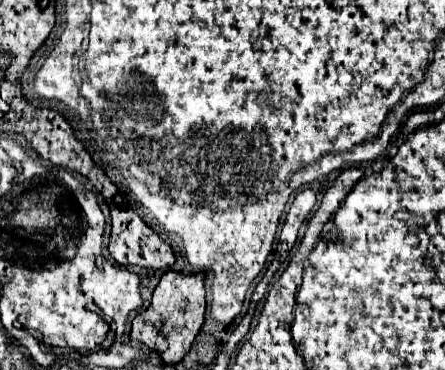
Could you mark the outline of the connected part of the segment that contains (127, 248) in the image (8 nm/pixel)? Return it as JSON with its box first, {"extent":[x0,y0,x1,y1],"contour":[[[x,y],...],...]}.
{"extent":[110,208,176,268],"contour":[[[110,208],[112,212],[112,234],[110,234],[110,254],[120,266],[142,266],[142,268],[170,268],[176,262],[174,250],[160,240],[160,236],[150,230],[148,224],[132,208]]]}

